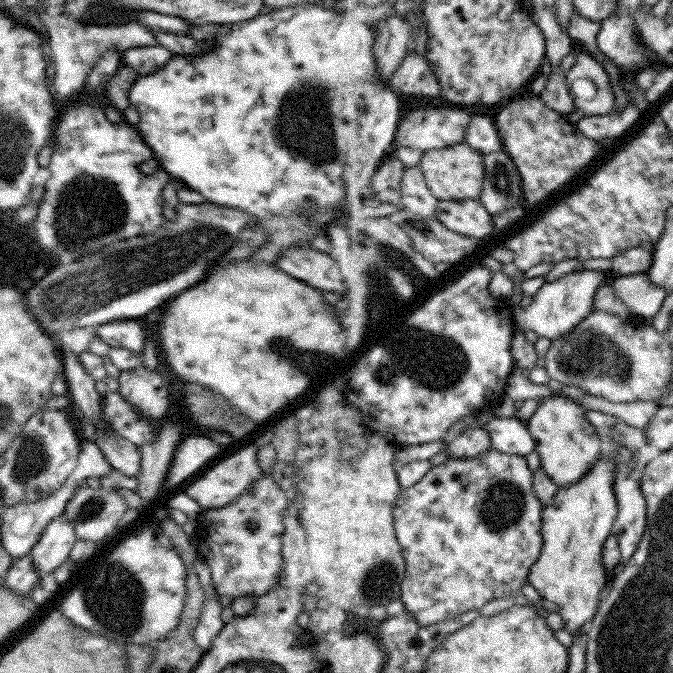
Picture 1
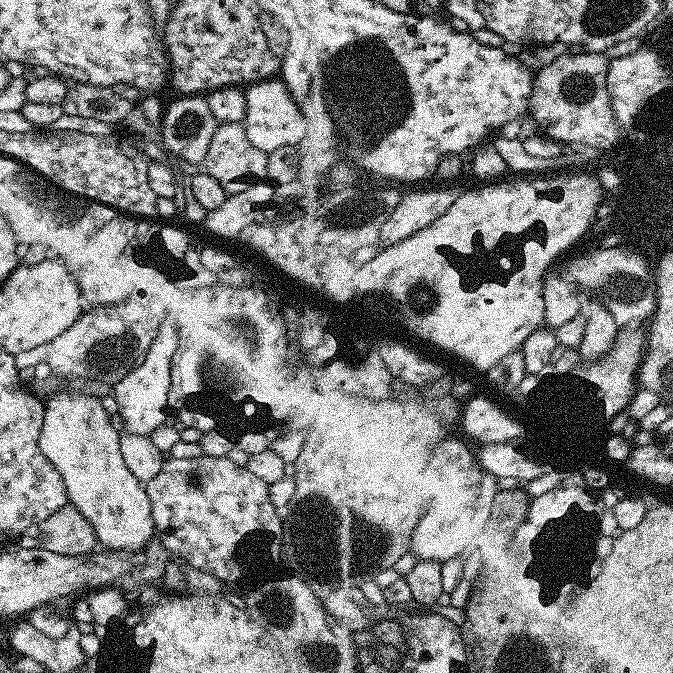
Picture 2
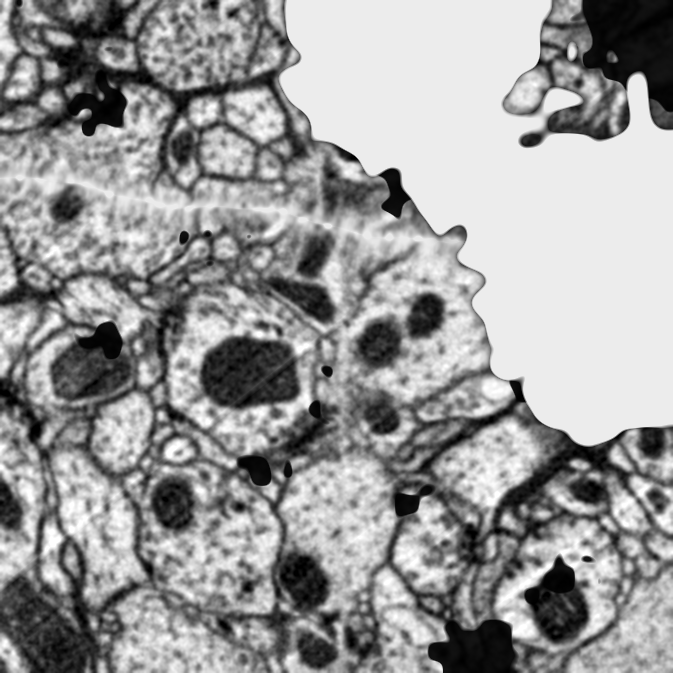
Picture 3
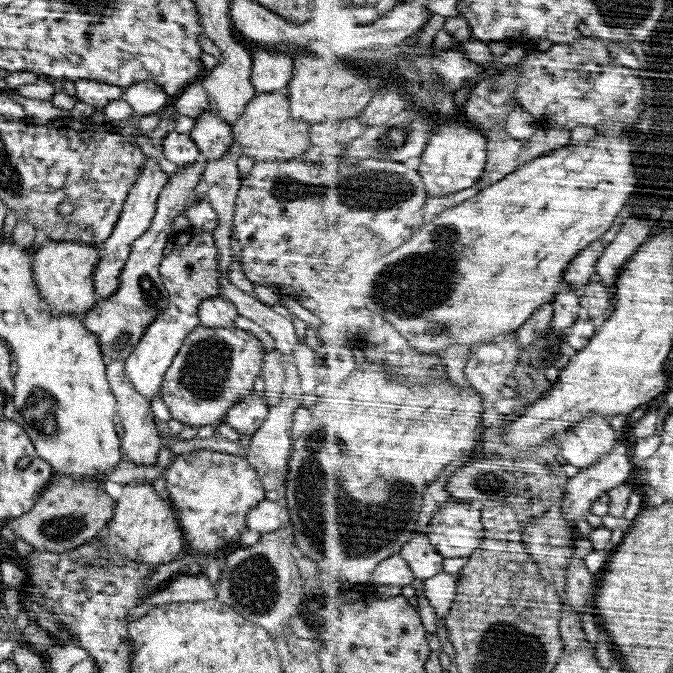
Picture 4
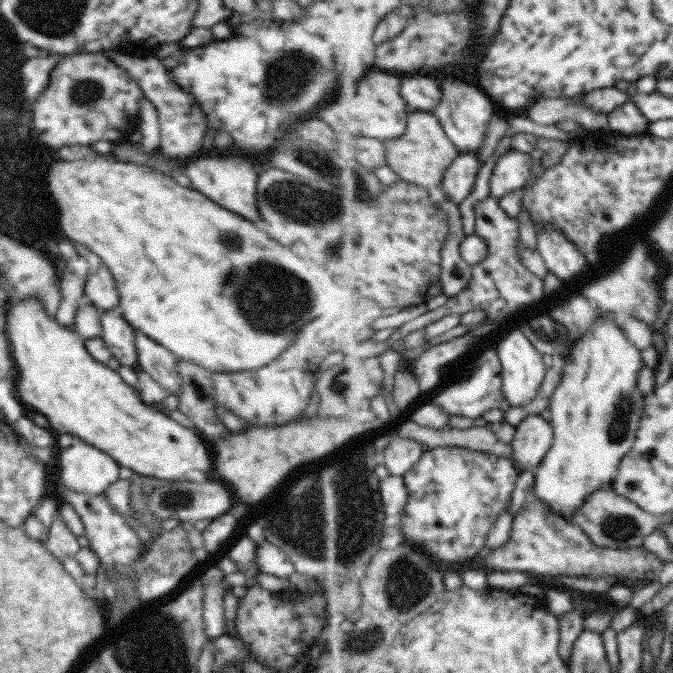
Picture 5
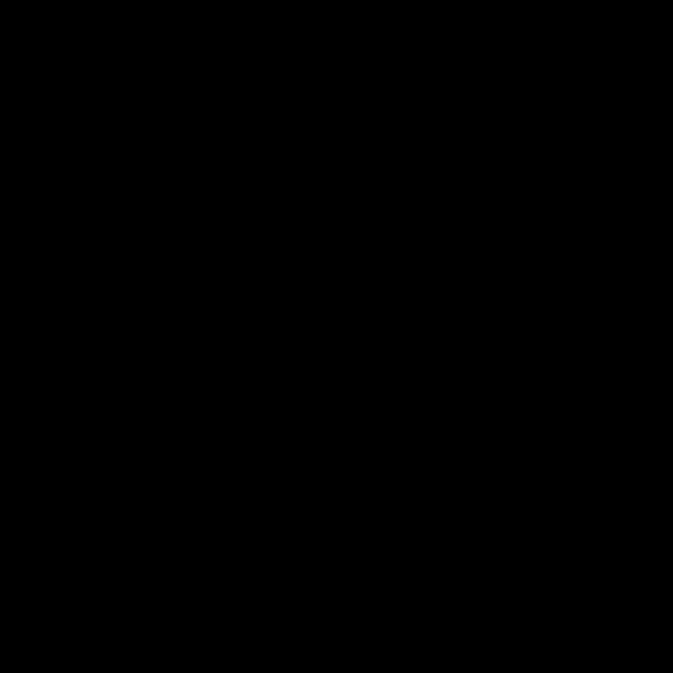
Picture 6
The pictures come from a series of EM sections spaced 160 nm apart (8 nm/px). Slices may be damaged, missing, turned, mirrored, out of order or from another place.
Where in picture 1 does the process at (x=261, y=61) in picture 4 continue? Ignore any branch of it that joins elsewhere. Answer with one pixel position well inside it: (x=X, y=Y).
(x=482, y=135)

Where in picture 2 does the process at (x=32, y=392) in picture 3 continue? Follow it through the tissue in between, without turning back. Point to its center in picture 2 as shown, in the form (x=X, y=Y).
(x=99, y=347)

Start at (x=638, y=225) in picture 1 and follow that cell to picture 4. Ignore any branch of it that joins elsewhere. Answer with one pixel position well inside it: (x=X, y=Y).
(x=33, y=168)

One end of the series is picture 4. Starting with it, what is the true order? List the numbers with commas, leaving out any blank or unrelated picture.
4, 5, 2, 3, 1

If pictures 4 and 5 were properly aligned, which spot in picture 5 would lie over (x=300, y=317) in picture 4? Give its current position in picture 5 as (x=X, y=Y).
(x=384, y=332)

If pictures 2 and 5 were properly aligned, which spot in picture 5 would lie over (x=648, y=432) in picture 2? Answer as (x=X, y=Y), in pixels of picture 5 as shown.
(x=14, y=427)

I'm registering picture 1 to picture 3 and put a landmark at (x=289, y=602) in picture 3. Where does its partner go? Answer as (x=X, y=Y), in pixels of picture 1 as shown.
(x=387, y=592)

